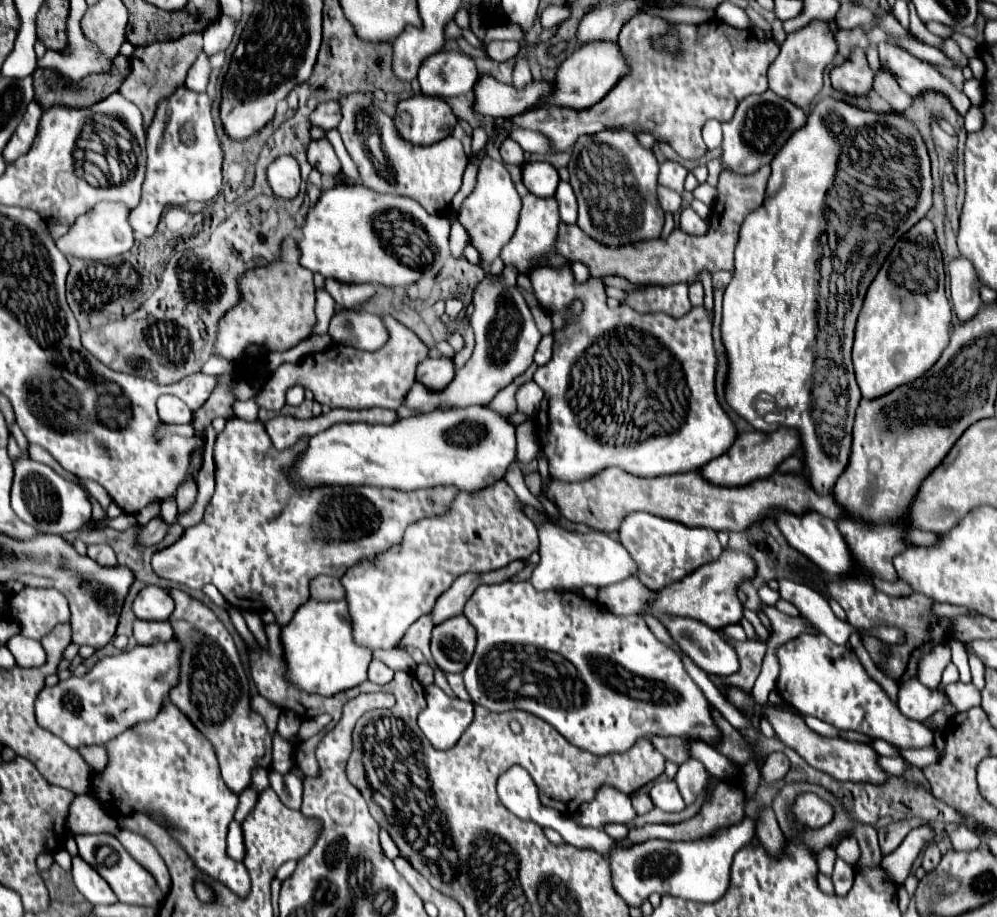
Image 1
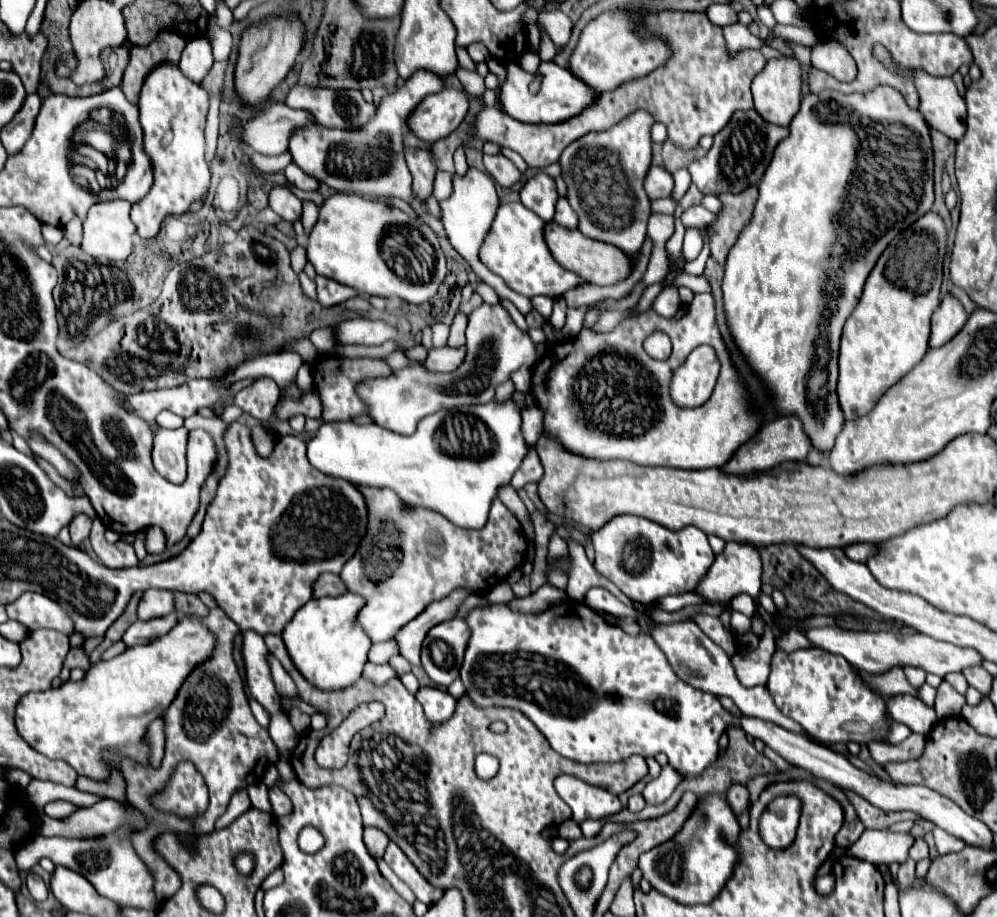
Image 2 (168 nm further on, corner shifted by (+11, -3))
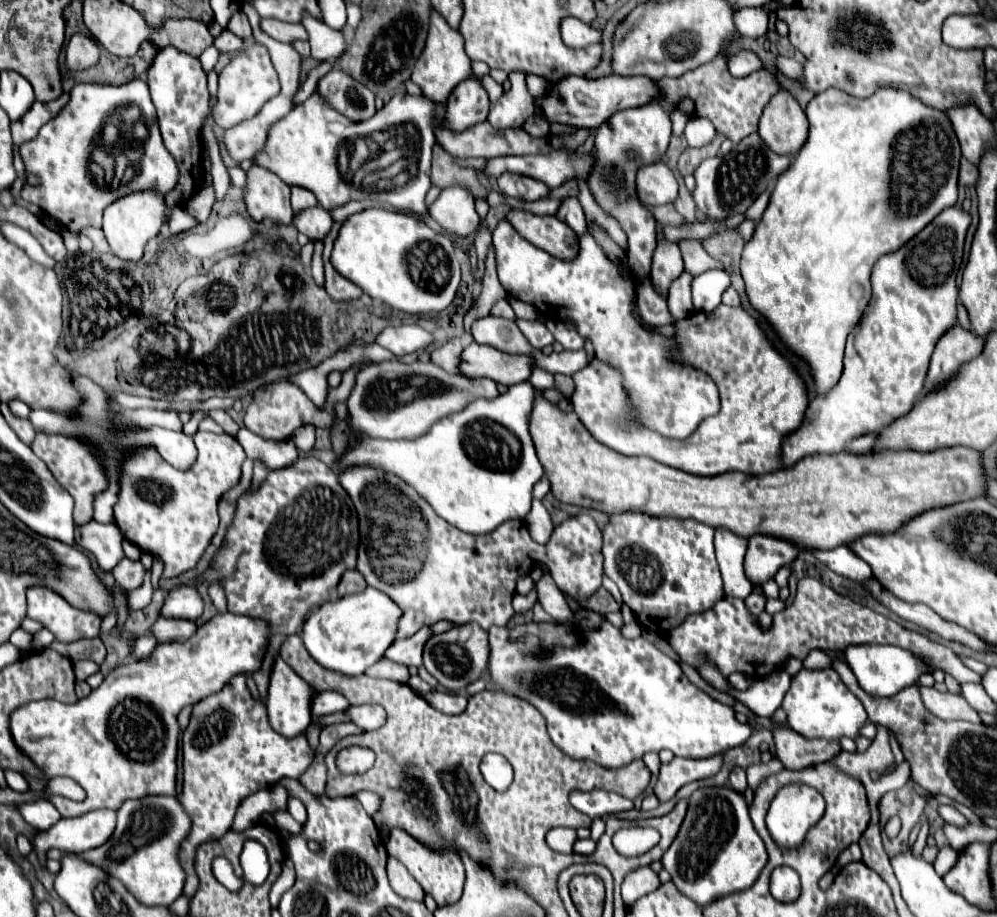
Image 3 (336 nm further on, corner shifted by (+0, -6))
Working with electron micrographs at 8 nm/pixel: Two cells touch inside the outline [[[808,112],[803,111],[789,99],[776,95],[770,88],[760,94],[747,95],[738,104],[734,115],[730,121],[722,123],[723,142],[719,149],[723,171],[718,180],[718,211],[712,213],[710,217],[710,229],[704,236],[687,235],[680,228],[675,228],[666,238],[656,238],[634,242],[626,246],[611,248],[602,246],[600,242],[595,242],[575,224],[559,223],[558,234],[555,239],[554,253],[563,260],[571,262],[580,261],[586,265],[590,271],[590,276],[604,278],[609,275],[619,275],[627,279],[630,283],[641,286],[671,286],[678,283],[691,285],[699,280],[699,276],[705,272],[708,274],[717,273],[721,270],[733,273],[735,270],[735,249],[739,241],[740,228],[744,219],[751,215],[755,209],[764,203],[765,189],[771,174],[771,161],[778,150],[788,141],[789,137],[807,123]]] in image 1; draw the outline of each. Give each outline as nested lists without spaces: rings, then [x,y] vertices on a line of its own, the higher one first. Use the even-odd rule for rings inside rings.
[[[770,88],[760,94],[747,95],[738,104],[732,119],[722,123],[723,142],[719,151],[724,151],[724,153],[719,153],[719,156],[722,159],[723,170],[750,174],[750,172],[758,170],[763,165],[771,164],[772,159],[784,143],[788,141],[789,137],[801,127],[805,127],[808,119],[807,114],[808,112],[791,103],[789,99],[776,95],[776,92]]]
[[[771,164],[763,165],[750,174],[721,171],[718,180],[718,211],[710,217],[710,229],[704,236],[687,235],[675,228],[666,238],[634,242],[626,246],[611,248],[595,242],[575,224],[559,223],[554,253],[563,260],[580,261],[590,271],[590,276],[604,278],[619,275],[630,283],[641,286],[671,286],[678,283],[691,285],[705,272],[735,270],[735,249],[739,241],[740,228],[744,219],[764,203],[765,189],[771,174]]]

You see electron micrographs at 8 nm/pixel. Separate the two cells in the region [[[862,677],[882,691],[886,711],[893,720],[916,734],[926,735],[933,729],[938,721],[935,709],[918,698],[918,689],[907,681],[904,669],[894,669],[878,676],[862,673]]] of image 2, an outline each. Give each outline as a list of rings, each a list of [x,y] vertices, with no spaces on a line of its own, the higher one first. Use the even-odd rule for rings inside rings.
[[[894,669],[890,673],[873,676],[871,674],[862,673],[863,679],[878,687],[882,691],[884,699],[900,694],[908,694],[911,697],[918,697],[918,689],[911,686],[904,673],[904,669]]]
[[[900,694],[885,701],[891,718],[910,728],[912,733],[926,735],[938,721],[934,707],[924,704],[918,697]]]

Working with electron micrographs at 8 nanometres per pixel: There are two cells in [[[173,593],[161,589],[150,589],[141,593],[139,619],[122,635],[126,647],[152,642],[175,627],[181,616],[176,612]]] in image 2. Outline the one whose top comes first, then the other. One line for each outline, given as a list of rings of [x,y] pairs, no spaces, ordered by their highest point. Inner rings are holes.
[[[150,589],[141,593],[138,617],[140,620],[162,618],[168,616],[175,609],[174,592],[161,589]]]
[[[176,611],[162,618],[152,618],[146,621],[138,619],[137,622],[128,628],[122,635],[126,647],[137,646],[152,642],[169,633],[179,622],[180,614]]]

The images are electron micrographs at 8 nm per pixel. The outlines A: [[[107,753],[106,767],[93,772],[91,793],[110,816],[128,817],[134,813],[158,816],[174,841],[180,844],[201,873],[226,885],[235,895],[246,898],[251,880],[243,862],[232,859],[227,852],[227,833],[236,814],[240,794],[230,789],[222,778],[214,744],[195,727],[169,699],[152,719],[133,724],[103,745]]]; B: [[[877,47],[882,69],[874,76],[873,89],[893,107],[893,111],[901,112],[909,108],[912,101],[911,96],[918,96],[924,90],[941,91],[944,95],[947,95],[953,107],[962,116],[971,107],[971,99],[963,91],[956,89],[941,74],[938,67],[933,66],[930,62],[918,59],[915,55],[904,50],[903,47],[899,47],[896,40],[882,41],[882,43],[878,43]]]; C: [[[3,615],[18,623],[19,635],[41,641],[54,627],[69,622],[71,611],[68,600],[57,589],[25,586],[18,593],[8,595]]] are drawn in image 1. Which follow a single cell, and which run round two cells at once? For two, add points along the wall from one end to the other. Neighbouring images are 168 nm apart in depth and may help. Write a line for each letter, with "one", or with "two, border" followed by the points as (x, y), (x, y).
A: one
B: two, border (882, 69), (887, 70), (892, 75), (894, 81), (910, 96)
C: one

